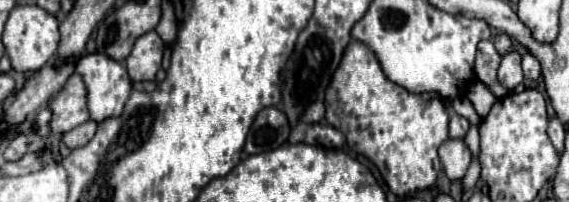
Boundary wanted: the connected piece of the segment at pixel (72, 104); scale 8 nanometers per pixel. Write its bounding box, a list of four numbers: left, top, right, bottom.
[49,72,89,134]

